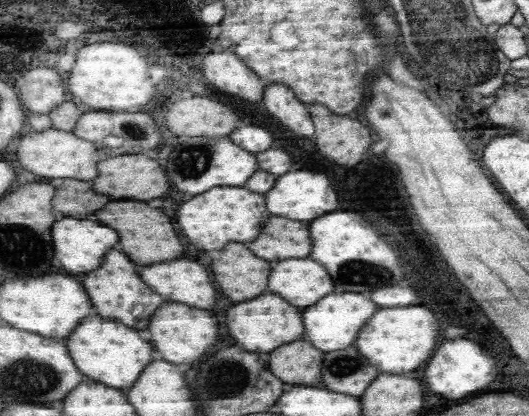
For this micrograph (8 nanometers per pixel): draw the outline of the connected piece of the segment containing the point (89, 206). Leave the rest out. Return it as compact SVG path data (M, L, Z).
M53 179L51 183L56 187L56 195L52 204L54 211L59 215L65 213L67 217L83 217L85 219L91 213L103 209L111 201L111 197L95 193L91 189L91 183L87 183L87 181Z

